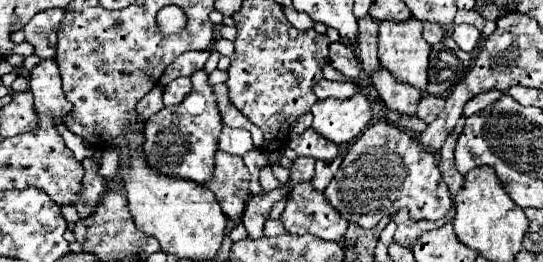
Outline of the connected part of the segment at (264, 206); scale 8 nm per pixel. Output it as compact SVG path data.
M286 183L286 185L280 185L280 187L274 189L274 191L264 191L264 193L260 193L260 195L252 195L252 197L250 197L250 201L246 203L244 215L242 215L242 225L246 227L250 239L262 237L262 225L264 225L264 221L268 219L270 207L272 207L278 199L282 199L284 195L288 195L290 191L292 191L292 183Z

